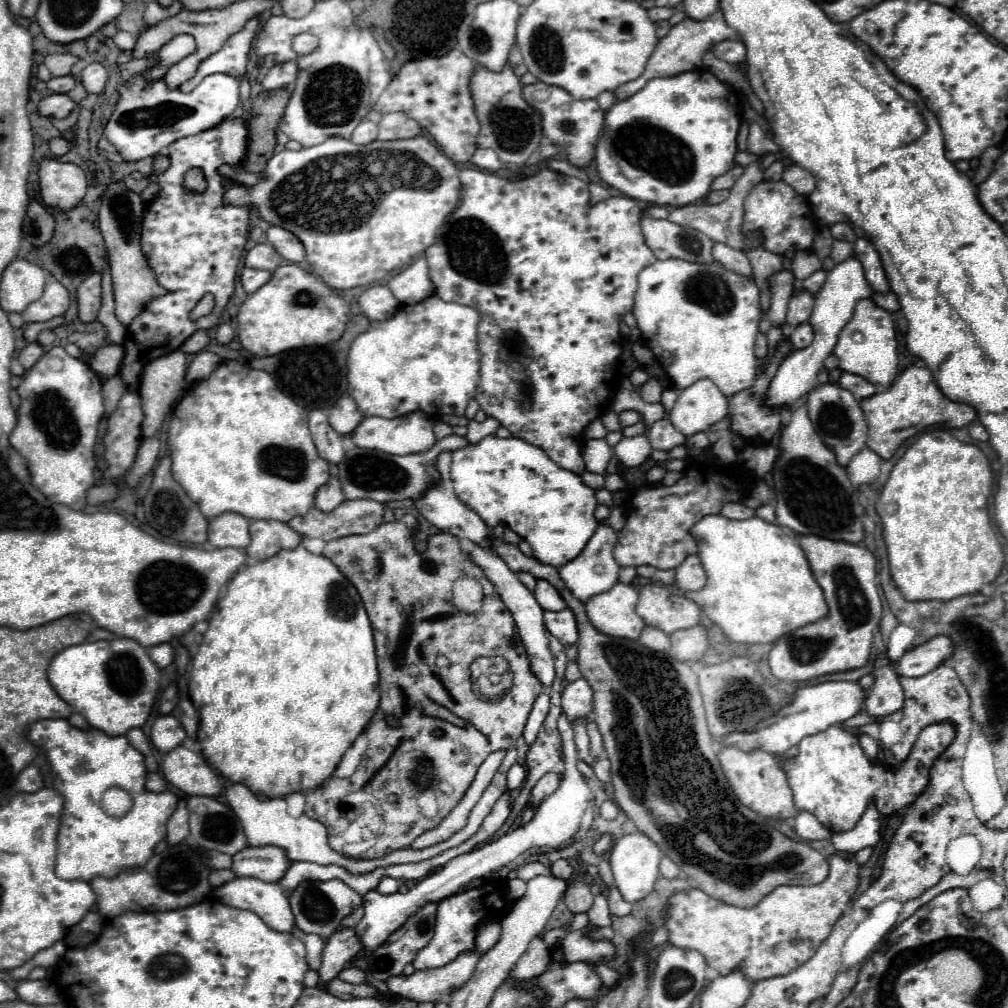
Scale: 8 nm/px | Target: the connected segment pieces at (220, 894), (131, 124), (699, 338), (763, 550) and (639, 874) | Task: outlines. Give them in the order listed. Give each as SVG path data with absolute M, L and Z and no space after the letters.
M234 878L216 888L214 896L226 906L252 910L272 930L290 932L294 926L290 902L278 884L262 882L258 878Z
M210 74L188 94L184 94L180 90L168 90L164 80L146 84L140 76L134 76L130 82L126 82L120 88L120 102L118 102L114 114L110 116L110 122L104 128L104 136L118 148L118 152L122 154L122 158L126 162L134 162L134 160L142 160L142 158L160 154L168 144L172 144L178 138L214 128L224 118L232 116L232 112L236 110L238 104L240 104L240 80L230 74Z
M670 258L670 260L656 260L654 264L650 264L648 268L644 268L638 276L638 290L636 290L636 296L634 296L634 310L630 310L636 318L636 324L642 332L642 342L654 352L654 356L658 358L658 362L664 366L664 370L668 372L668 376L672 378L674 386L678 390L684 390L688 386L692 386L694 382L702 380L702 378L708 378L712 382L716 382L716 386L720 388L720 392L724 396L732 396L736 392L742 392L746 388L750 388L754 384L754 376L756 376L756 368L758 368L758 358L754 356L754 342L756 342L756 334L758 334L758 322L760 322L760 316L762 316L762 310L760 310L760 292L758 292L758 286L754 284L752 278L744 278L740 274L734 274L726 268L722 268L718 262L714 264L694 264L694 262L686 262L686 260L678 260L678 258Z
M706 516L706 518L702 518L702 520L690 530L690 534L692 534L692 536L696 538L696 542L698 542L698 556L700 556L700 560L702 560L702 566L704 566L706 574L708 574L708 582L706 582L706 586L704 586L700 592L688 592L686 596L692 598L692 600L706 612L706 616L708 616L716 626L722 628L722 632L724 632L724 636L726 636L728 640L740 642L740 644L770 644L770 642L776 642L776 638L780 638L780 634L790 634L792 630L796 630L796 628L800 628L800 626L818 622L820 618L828 618L828 604L824 602L824 592L820 590L816 578L812 578L812 570L810 570L810 566L808 566L808 558L806 558L804 550L800 548L796 536L792 536L792 534L782 534L782 528L780 528L778 524L768 524L768 522L764 522L762 518L758 518L758 516L748 518L748 520L728 520L728 518L724 518L724 516Z
M638 832L626 834L614 842L610 850L610 868L614 874L614 884L626 902L634 904L652 892L654 882L658 878L660 860L662 860L662 850L644 834L638 834Z

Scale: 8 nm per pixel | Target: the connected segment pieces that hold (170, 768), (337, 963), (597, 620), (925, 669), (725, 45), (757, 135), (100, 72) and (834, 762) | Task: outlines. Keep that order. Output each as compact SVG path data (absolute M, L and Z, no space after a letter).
M178 746L162 758L166 780L188 796L218 796L222 784L218 774L206 764L204 756Z
M340 928L336 934L332 934L324 946L322 954L322 966L318 970L320 984L318 988L326 990L328 982L332 982L340 970L362 950L360 938L350 928Z
M618 582L612 590L586 602L586 614L596 630L614 638L638 640L644 620L636 614L638 592L630 584Z
M936 636L922 646L908 650L896 664L898 676L924 676L940 666L952 654L952 642L946 636Z
M724 40L718 42L712 48L714 56L728 62L728 64L740 64L746 60L746 46L742 44L742 40Z
M752 124L750 126L750 136L748 136L748 152L768 154L768 152L778 152L778 146L776 146L774 140L766 138L760 124Z
M94 62L94 64L90 64L82 70L80 82L82 82L82 86L86 88L88 94L102 94L104 86L108 82L108 70L102 64Z
M948 720L926 726L916 738L910 756L898 766L872 762L860 748L858 736L840 726L830 726L820 734L806 736L798 744L798 754L790 756L784 764L788 784L794 792L794 804L798 810L814 814L830 832L852 830L870 804L874 804L882 816L892 816L906 810L924 792L932 762L952 744L954 736L956 728Z

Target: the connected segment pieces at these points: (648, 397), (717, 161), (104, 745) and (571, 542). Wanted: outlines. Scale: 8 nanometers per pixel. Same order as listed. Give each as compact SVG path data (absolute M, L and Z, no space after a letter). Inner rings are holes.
M650 378L644 386L640 386L640 394L644 402L660 402L660 394L662 394L662 386L656 378Z
M700 68L700 70L692 70L692 72L682 72L678 76L672 76L672 78L654 78L650 80L642 90L638 90L636 94L624 98L624 100L618 100L608 112L606 112L606 120L604 120L604 130L600 134L600 140L598 140L598 146L596 146L596 168L598 168L598 174L600 178L610 186L610 188L616 188L620 190L622 194L634 198L634 200L642 200L642 202L648 202L648 204L656 204L656 206L686 206L686 204L692 204L700 198L704 198L708 192L710 192L710 184L726 174L728 170L732 170L736 166L734 158L736 158L736 152L738 152L738 146L736 146L736 136L738 136L738 130L740 130L740 120L742 120L742 112L740 112L740 98L738 94L728 88L724 82L720 82L710 70L706 68Z
M38 720L26 730L26 738L40 746L46 752L46 760L50 764L50 770L54 772L54 788L64 796L64 812L62 812L62 824L58 830L58 856L56 856L56 876L62 880L84 880L90 882L92 878L114 878L120 874L120 870L128 868L140 868L148 858L152 858L156 842L166 838L166 824L170 816L176 810L176 794L162 792L154 794L146 790L146 764L144 754L138 752L126 736L106 736L100 730L82 730L72 726L68 720ZM108 788L122 788L126 790L134 806L128 814L114 818L106 814L100 806L102 794Z
M488 436L474 446L470 444L466 448L456 450L452 454L450 478L454 482L456 496L464 504L468 504L472 510L476 510L490 528L500 524L500 516L508 516L506 518L508 526L532 546L534 558L548 566L560 568L564 566L564 562L570 562L572 558L576 558L598 526L598 522L594 520L594 508L598 506L594 498L594 490L586 486L578 474L556 466L546 456L544 450L514 436L506 440Z

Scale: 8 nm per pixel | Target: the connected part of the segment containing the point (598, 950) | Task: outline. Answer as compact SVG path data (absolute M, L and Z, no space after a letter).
M586 928L578 932L570 932L564 942L562 942L562 962L572 964L572 962L602 962L614 956L614 946L612 942L594 942L586 936Z

